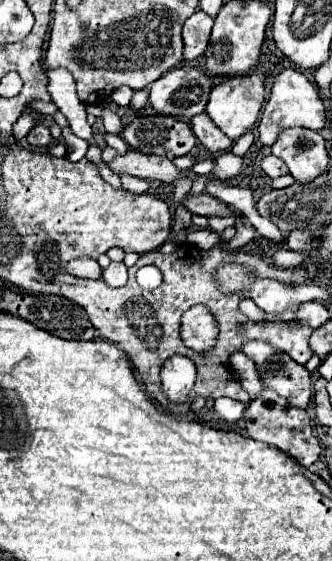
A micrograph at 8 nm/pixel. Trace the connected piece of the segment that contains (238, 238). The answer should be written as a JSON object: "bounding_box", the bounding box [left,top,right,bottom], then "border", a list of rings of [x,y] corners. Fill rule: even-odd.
{"bounding_box":[221,212,255,250],"border":[[[237,212],[237,218],[239,218],[239,230],[237,230],[237,234],[233,236],[231,242],[223,242],[223,244],[221,244],[225,250],[239,250],[239,248],[245,246],[247,242],[251,242],[253,236],[255,236],[253,224],[251,224],[241,212]]]}

